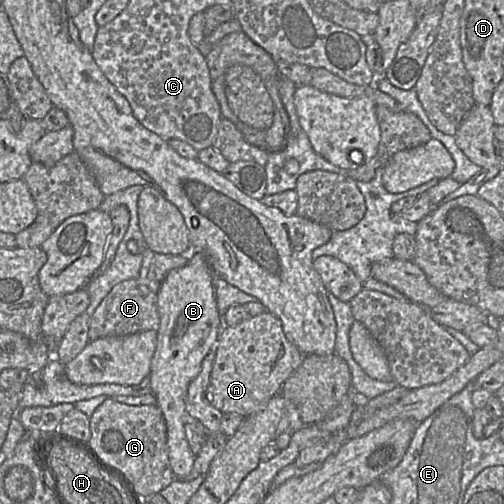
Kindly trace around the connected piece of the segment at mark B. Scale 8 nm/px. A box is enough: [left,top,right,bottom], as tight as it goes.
[149,250,224,478]

